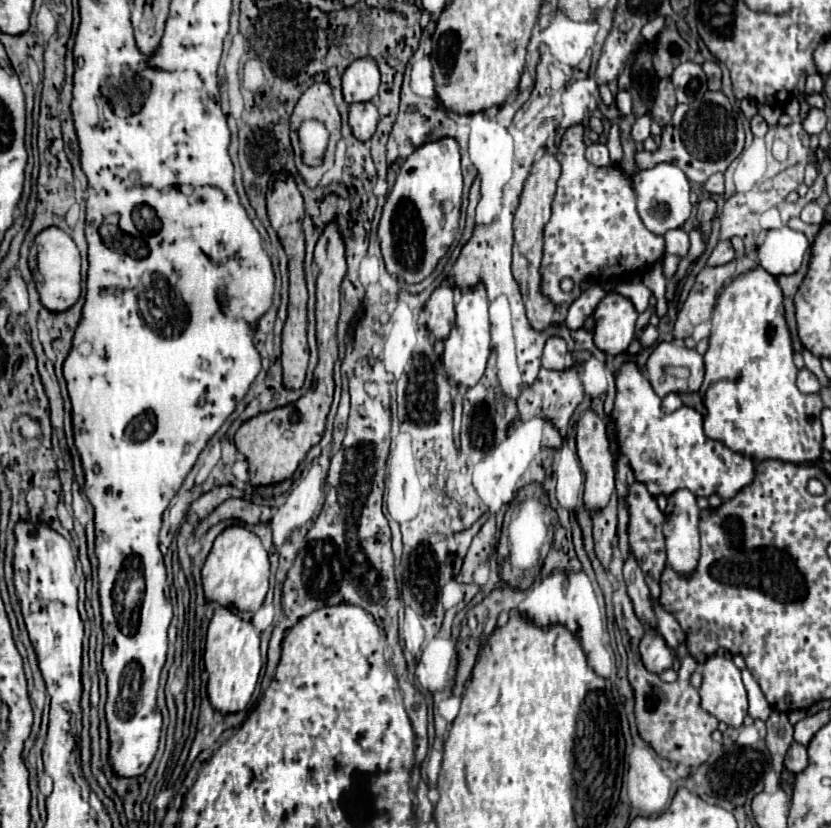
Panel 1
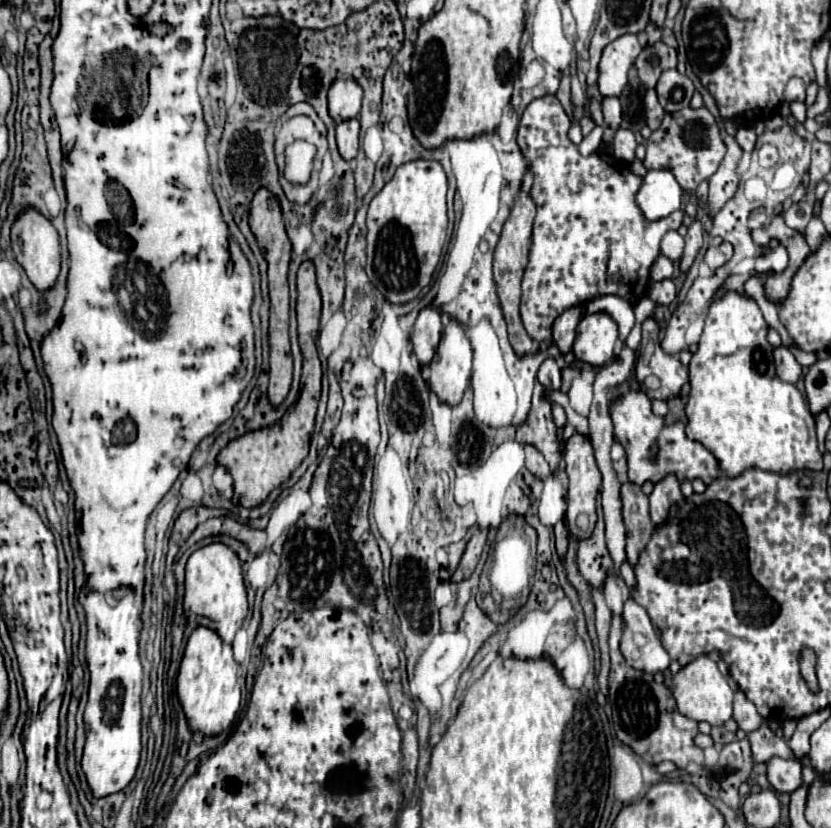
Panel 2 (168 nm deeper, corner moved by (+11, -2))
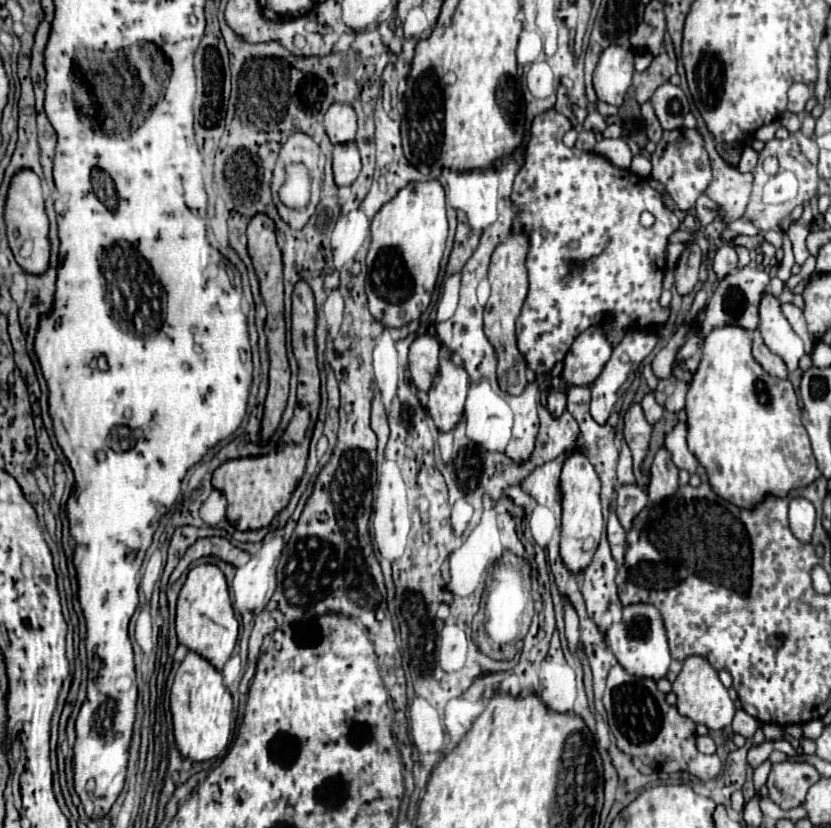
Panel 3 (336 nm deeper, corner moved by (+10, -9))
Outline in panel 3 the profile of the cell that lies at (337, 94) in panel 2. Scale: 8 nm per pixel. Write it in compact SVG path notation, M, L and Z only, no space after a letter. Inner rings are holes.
M334 103L328 113L324 115L324 127L326 135L332 145L338 143L350 143L356 135L356 113L350 105Z

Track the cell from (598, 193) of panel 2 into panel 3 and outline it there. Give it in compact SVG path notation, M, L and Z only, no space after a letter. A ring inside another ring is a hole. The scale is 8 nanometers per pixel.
M554 109L534 119L526 161L516 175L510 195L530 243L526 257L530 289L516 321L516 337L526 365L536 375L548 375L552 367L564 359L572 341L592 325L602 327L610 343L618 345L626 331L656 331L666 325L670 317L670 307L662 307L658 299L662 293L668 235L680 227L680 219L674 211L664 207L660 193L648 185L648 179L642 179L628 169L614 167L598 153L566 147L562 137L570 129L570 121ZM644 211L650 211L656 217L656 223L648 229L640 225L640 215Z

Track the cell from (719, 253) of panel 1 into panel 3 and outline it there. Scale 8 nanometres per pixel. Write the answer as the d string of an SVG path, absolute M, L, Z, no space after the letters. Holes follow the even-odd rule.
M722 245L718 251L716 251L716 257L714 257L714 263L712 263L712 269L716 271L718 277L726 277L728 273L736 271L738 267L738 255L736 255L736 249L732 245Z

